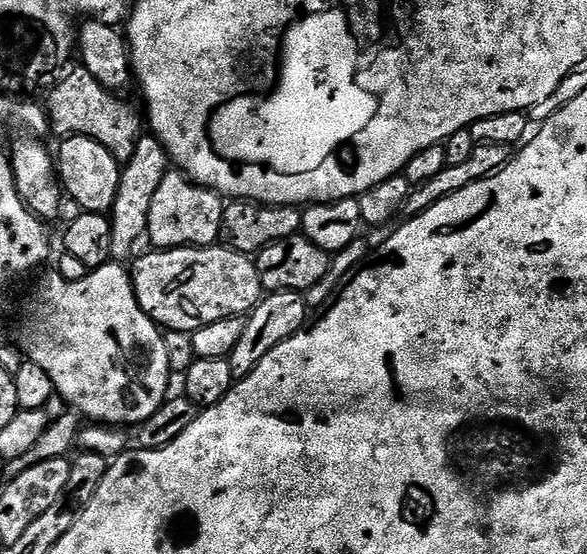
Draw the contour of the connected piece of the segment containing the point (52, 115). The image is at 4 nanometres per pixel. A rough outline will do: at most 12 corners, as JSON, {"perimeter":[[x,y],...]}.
{"perimeter":[[88,71],[47,92],[51,130],[106,145],[121,165],[142,137],[130,104]]}

